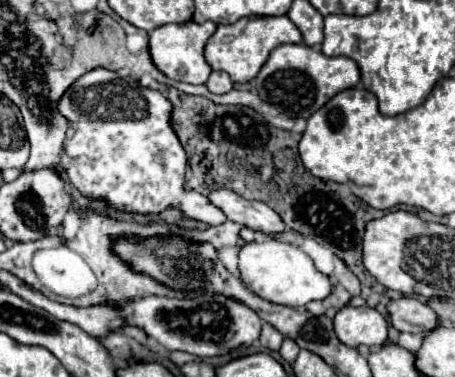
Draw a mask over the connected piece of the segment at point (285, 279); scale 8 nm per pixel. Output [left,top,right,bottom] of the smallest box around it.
[239,239,331,307]

